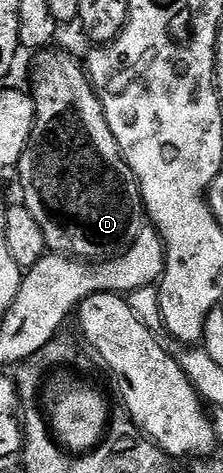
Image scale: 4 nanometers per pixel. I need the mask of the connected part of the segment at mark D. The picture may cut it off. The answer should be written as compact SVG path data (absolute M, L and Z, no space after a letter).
M56 48L37 52L32 65L30 96L36 104L36 122L18 166L20 185L24 188L22 204L37 221L51 252L89 263L103 263L125 253L146 227L144 200L140 184L124 162L118 139L114 139L114 131L106 123L104 104L92 86L87 68L78 58Z

